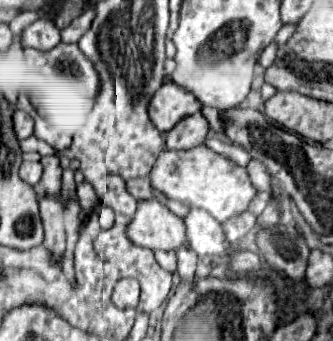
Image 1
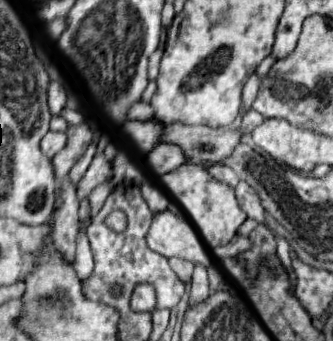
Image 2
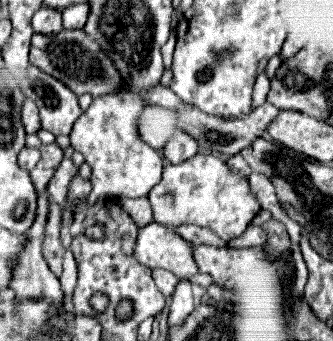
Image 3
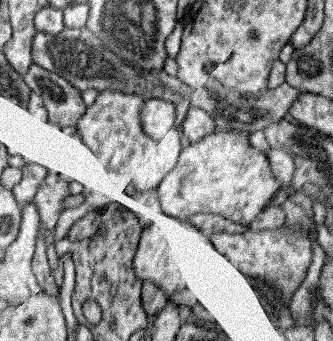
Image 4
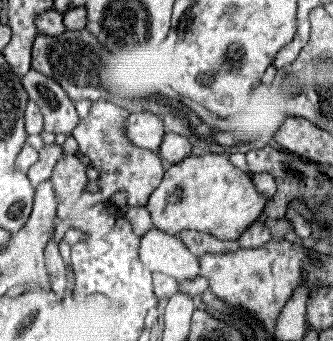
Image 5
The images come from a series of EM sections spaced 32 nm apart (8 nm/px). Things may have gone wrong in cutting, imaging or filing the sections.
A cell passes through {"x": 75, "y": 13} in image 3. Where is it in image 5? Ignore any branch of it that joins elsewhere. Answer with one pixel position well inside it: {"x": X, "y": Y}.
{"x": 75, "y": 19}

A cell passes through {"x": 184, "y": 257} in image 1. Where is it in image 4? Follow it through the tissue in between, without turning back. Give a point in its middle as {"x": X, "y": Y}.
{"x": 165, "y": 330}

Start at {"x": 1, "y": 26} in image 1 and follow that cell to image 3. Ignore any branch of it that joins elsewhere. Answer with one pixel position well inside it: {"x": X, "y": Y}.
{"x": 0, "y": 32}

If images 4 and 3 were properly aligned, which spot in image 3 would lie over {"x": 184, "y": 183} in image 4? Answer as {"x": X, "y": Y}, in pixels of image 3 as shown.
{"x": 172, "y": 197}

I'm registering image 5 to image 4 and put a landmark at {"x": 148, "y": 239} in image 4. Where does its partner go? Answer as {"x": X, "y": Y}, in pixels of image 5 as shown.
{"x": 146, "y": 240}

